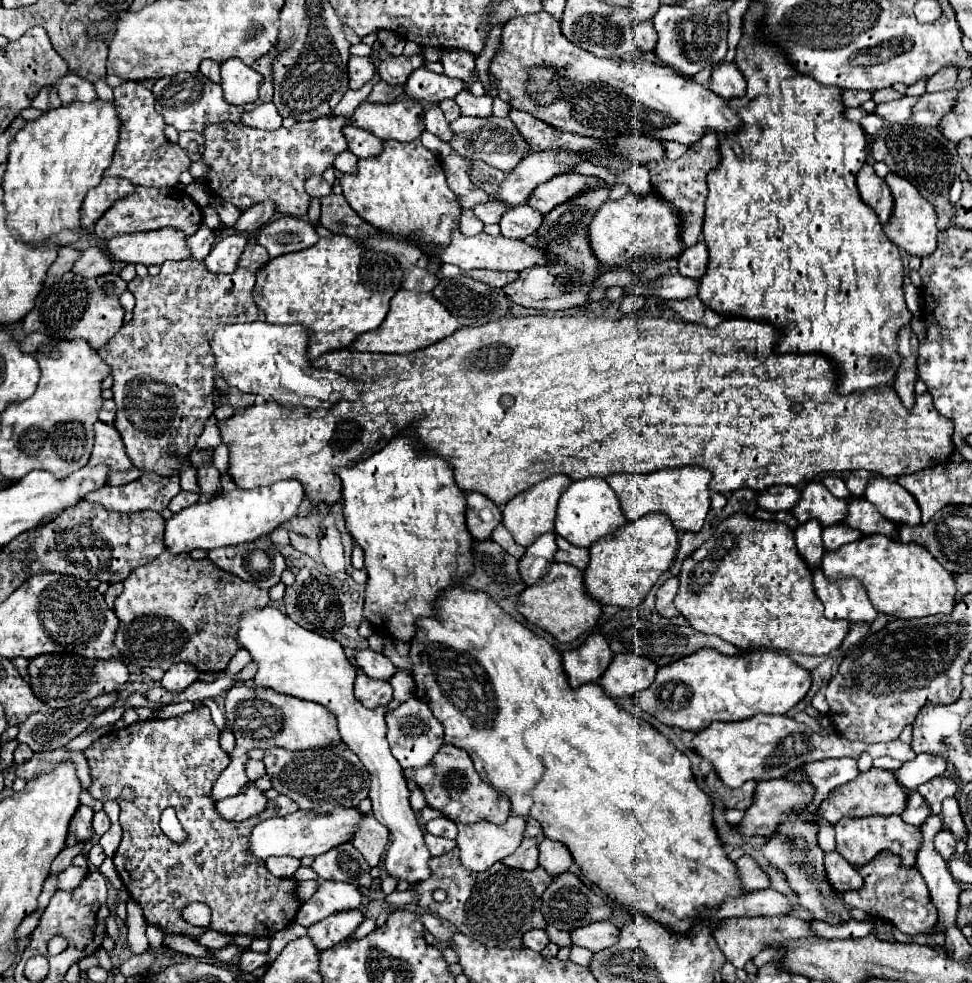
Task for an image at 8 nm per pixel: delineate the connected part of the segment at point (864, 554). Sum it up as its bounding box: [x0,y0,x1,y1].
[821,535,955,619]

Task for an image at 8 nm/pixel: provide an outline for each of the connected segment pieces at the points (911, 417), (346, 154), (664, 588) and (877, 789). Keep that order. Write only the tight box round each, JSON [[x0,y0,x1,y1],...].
[[217,317,953,507],[335,151,359,173],[655,577,679,617],[817,769,905,825]]

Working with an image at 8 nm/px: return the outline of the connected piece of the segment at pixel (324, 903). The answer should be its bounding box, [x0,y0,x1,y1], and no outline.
[295,881,361,927]

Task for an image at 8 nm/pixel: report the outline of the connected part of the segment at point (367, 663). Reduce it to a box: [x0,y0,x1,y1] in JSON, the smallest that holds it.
[353,649,397,679]

